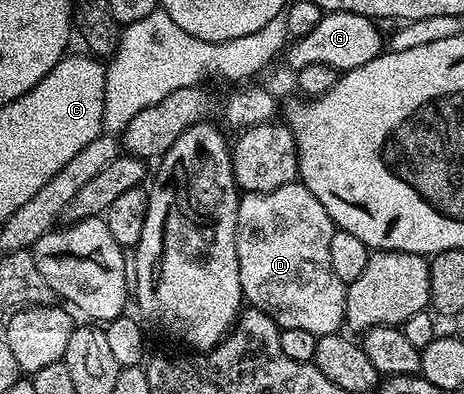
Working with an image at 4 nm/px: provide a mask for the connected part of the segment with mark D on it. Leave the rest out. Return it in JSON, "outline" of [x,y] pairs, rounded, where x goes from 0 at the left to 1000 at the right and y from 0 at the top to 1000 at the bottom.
{"outline":[[[651,464],[597,475],[578,490],[524,490],[515,505],[506,604],[530,772],[586,805],[603,835],[649,830],[675,840],[685,858],[733,843],[744,825],[748,746],[744,718],[726,708],[711,665],[711,609],[724,579],[700,525]]]}

